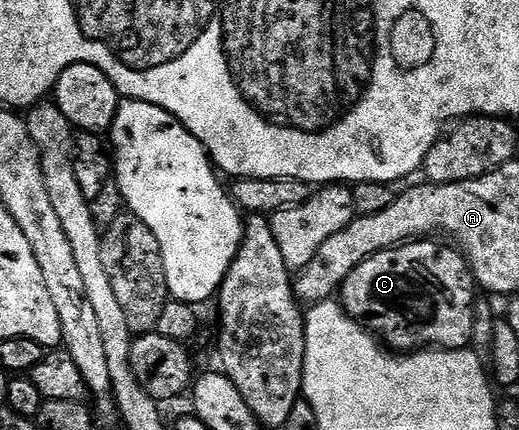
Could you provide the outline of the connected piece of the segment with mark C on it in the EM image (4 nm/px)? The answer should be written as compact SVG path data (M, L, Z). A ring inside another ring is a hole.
M419 239L397 249L380 251L360 263L340 290L340 304L347 315L402 355L431 347L464 349L472 339L476 282L470 274L470 264L453 244L437 245L436 242L434 239Z

